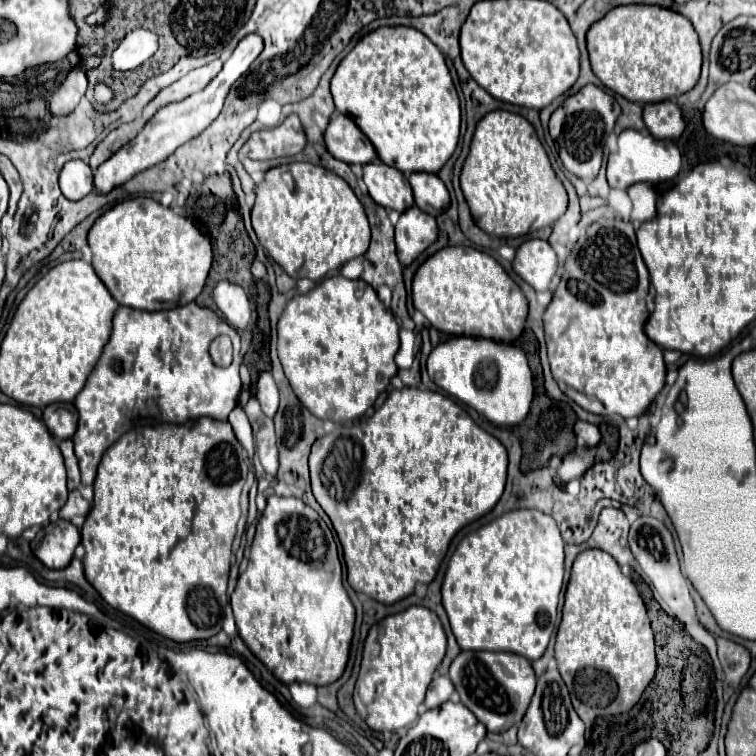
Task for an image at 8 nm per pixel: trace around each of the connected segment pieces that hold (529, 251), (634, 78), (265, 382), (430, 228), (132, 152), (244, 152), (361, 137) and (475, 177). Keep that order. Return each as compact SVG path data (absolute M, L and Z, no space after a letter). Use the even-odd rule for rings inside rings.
M528 239L524 241L516 257L512 261L512 269L518 277L522 277L528 285L534 287L534 291L546 291L554 273L556 273L558 261L556 253L548 245L548 241L542 239Z
M620 5L588 29L586 47L594 75L610 91L636 103L656 103L690 91L702 65L698 35L680 13L656 5Z
M260 371L254 385L256 385L254 397L260 401L260 407L262 407L264 415L274 417L274 413L278 409L278 389L276 389L276 383L274 383L272 375L268 371Z
M420 207L406 209L396 223L396 251L402 265L410 265L438 235L436 219Z
M250 33L246 35L238 47L234 49L234 53L230 55L230 59L224 63L222 71L210 81L210 85L200 91L200 93L194 93L190 95L188 99L184 101L178 101L178 103L170 103L166 107L162 107L144 127L144 131L132 139L132 143L126 143L120 151L116 151L106 163L102 163L96 173L94 173L94 185L100 193L108 193L116 187L120 187L122 183L126 183L128 179L132 179L134 175L162 163L164 159L168 159L180 145L184 145L186 141L190 141L194 135L202 133L220 113L222 105L224 105L224 99L230 91L230 87L234 85L234 81L254 63L254 59L260 55L260 51L264 49L264 41L260 39L260 35L256 33Z
M288 115L282 125L274 129L256 131L242 145L240 155L248 159L278 159L300 153L306 145L306 135L298 115Z
M334 115L324 131L326 149L332 157L352 165L366 165L376 159L374 145L368 137L356 127L356 123L348 115Z
M502 109L490 111L478 121L472 143L470 143L470 153L460 173L460 187L462 187L462 193L466 197L466 203L470 207L470 213L476 225L488 235L496 235L496 237L520 237L520 235L530 233L536 227L554 223L558 221L558 217L564 215L566 205L568 205L566 189L556 179L550 159L534 127L524 117L510 113L510 111L502 111Z

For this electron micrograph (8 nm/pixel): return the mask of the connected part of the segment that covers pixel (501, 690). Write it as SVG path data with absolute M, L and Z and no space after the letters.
M460 651L450 663L448 675L460 695L460 701L492 733L502 733L520 723L536 687L536 675L530 661L504 651Z

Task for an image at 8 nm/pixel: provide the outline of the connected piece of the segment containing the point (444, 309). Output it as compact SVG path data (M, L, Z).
M444 247L430 255L412 279L412 303L438 331L496 341L518 339L528 313L526 297L502 265L474 247Z

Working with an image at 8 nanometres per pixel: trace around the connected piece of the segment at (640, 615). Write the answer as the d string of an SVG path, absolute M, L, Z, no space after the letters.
M588 549L574 559L554 649L574 711L588 727L596 717L618 715L634 707L652 681L656 655L646 607L632 579L622 575L606 551Z

